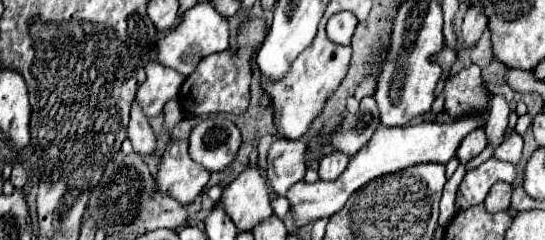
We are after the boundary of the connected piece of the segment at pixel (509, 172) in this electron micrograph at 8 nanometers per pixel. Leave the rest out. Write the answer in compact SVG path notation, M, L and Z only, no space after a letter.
M494 157L484 161L476 169L470 169L466 173L466 177L462 179L462 183L460 183L462 199L460 199L458 209L466 209L470 205L484 201L490 187L496 181L506 181L512 185L516 179L518 179L518 171L512 163L504 163L504 161L498 161Z

